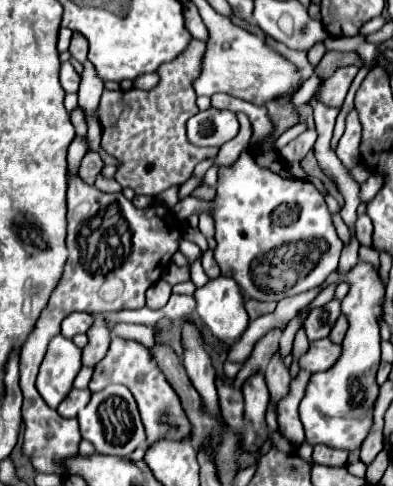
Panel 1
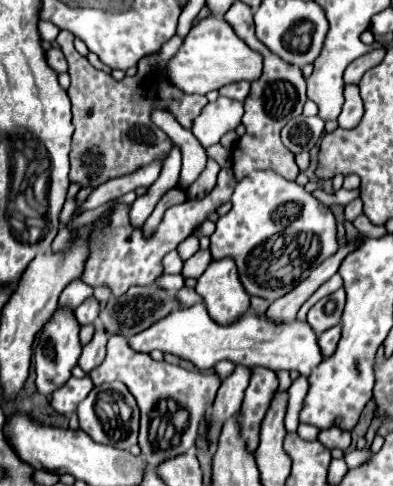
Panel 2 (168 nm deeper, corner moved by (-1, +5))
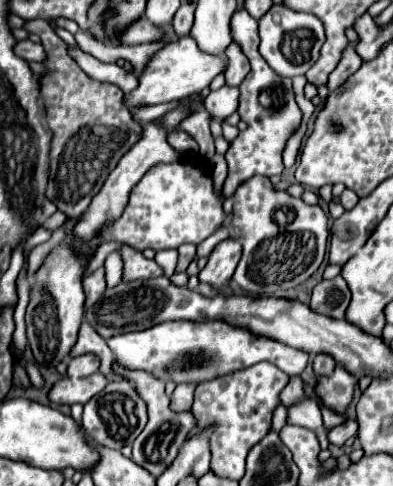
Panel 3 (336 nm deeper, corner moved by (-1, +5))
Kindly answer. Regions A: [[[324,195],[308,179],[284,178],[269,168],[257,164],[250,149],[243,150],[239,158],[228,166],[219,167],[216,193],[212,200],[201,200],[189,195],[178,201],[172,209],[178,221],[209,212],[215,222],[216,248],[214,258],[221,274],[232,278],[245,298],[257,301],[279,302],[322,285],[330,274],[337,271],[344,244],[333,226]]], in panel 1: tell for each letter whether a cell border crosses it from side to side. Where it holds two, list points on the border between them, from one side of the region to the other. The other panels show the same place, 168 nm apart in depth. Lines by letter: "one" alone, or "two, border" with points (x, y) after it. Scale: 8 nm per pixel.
A: one

